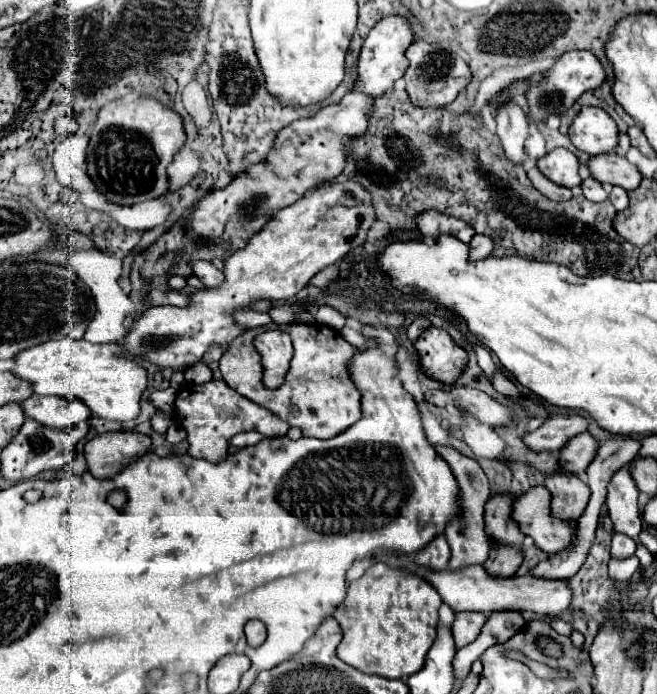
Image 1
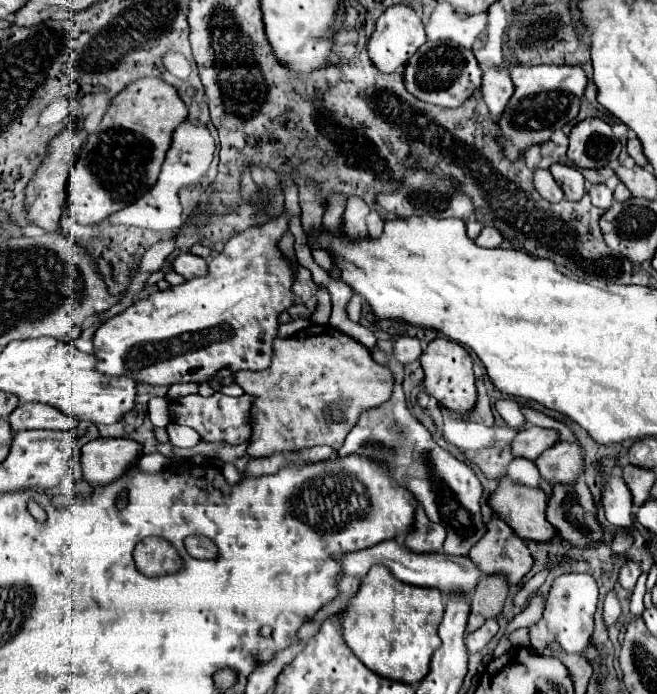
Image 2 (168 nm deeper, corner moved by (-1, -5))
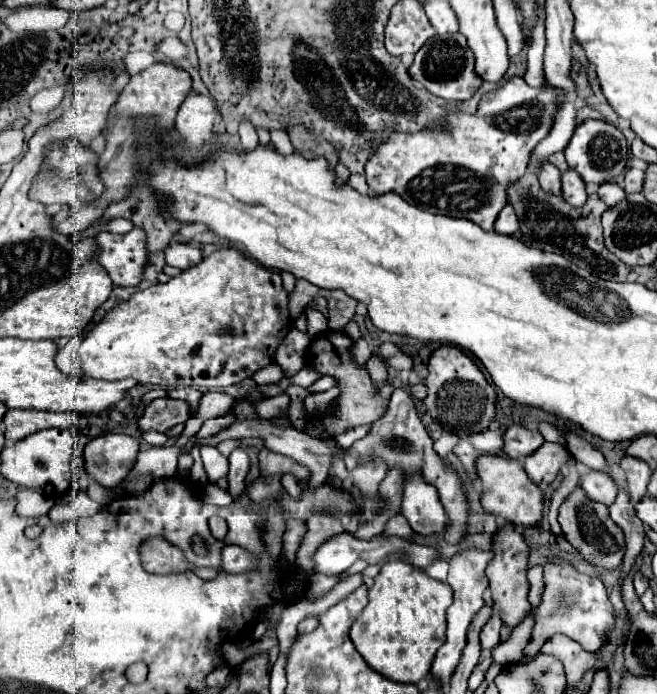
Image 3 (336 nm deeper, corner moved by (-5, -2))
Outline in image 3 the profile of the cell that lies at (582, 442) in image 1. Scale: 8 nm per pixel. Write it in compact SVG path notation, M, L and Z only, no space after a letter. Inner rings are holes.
M544 443L542 447L538 447L538 451L530 453L524 459L524 469L536 485L544 487L554 481L554 477L558 475L560 467L566 463L566 459L568 459L568 451L562 445Z

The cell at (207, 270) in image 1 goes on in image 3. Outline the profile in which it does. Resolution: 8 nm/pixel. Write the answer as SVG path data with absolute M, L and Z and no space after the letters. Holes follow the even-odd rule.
M172 243L164 249L164 257L168 265L178 267L178 269L188 269L202 261L200 249L194 247L192 243Z

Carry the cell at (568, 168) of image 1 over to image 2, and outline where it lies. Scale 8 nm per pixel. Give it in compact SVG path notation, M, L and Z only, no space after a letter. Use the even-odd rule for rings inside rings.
M552 164L550 172L558 186L564 190L568 200L580 200L584 196L584 176L576 166L566 166L566 164Z

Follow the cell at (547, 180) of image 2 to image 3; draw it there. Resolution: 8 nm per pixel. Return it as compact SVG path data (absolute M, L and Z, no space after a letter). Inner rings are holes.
M544 163L542 169L540 169L540 185L546 193L552 193L552 195L560 195L560 171L552 165L552 163Z

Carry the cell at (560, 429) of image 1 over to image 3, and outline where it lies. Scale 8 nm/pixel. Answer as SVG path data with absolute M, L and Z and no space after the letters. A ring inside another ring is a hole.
M510 425L510 427L506 427L502 441L504 441L502 453L506 457L522 459L522 457L530 455L532 451L536 451L544 443L544 437L538 431L530 431L522 425Z

